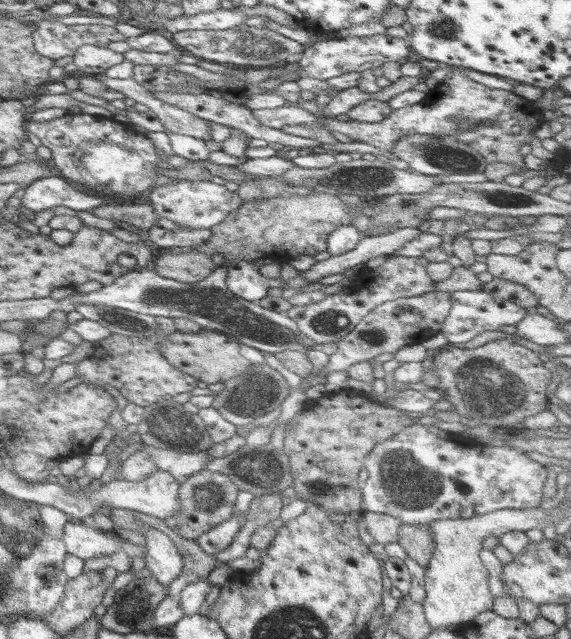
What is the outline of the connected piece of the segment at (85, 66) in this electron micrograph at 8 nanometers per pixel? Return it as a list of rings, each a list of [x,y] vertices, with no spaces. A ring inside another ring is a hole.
[[[83,44],[73,54],[72,62],[77,74],[103,74],[106,69],[123,61],[123,55],[115,53],[106,47]]]

